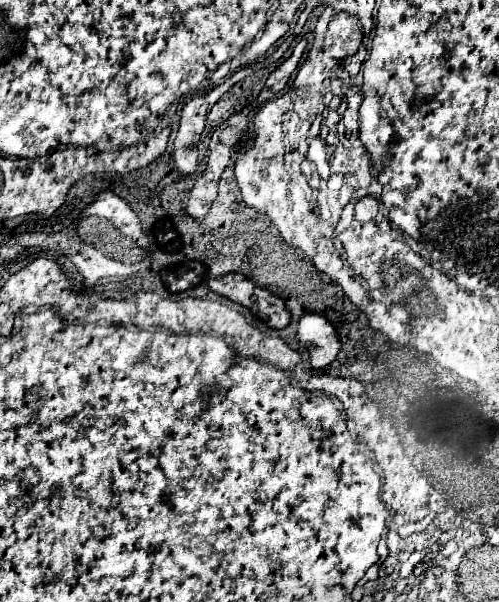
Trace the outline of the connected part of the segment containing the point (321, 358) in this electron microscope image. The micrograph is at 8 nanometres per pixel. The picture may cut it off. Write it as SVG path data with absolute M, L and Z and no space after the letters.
M307 313L299 319L297 341L309 353L313 351L313 357L309 357L309 363L313 369L321 369L329 365L339 353L337 331L325 317L315 313Z

